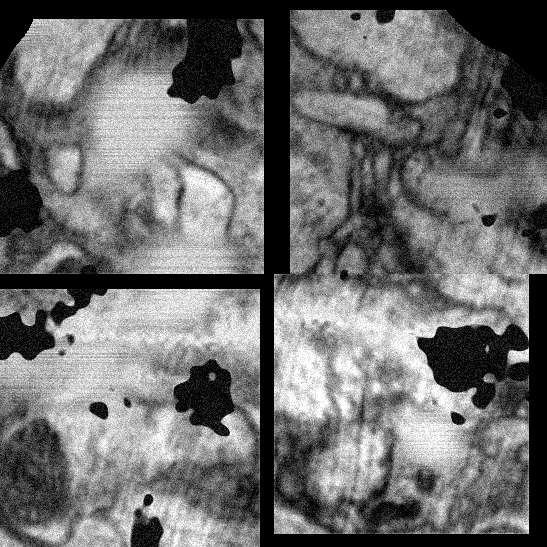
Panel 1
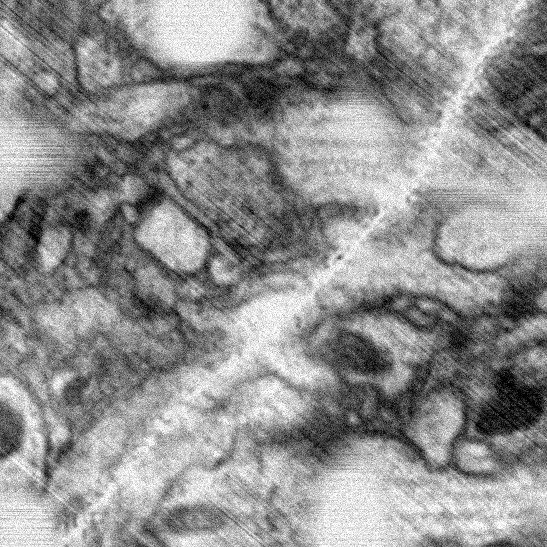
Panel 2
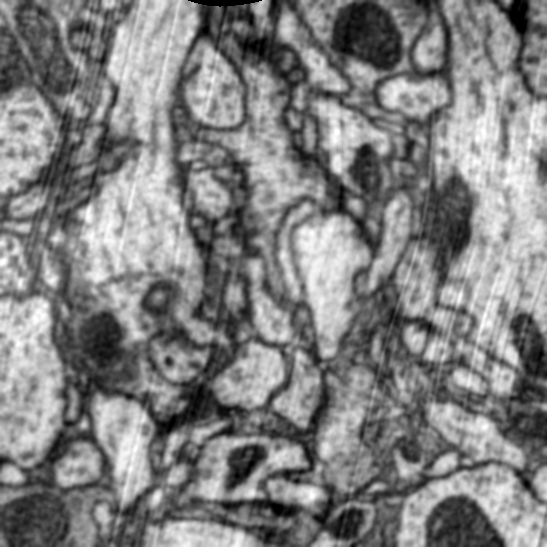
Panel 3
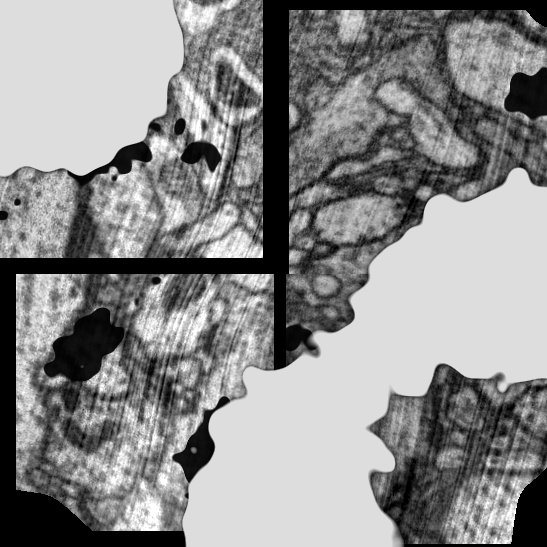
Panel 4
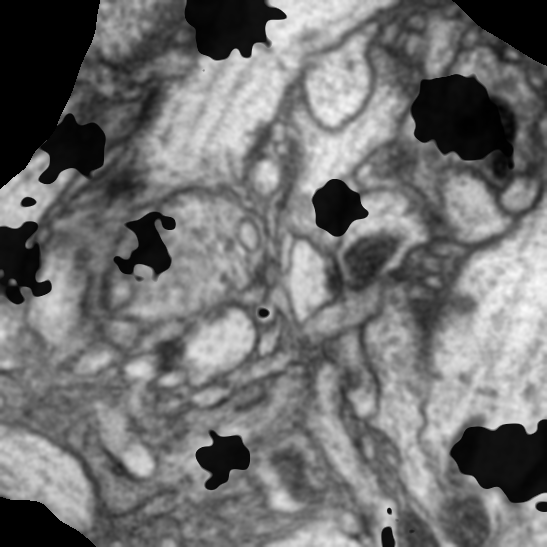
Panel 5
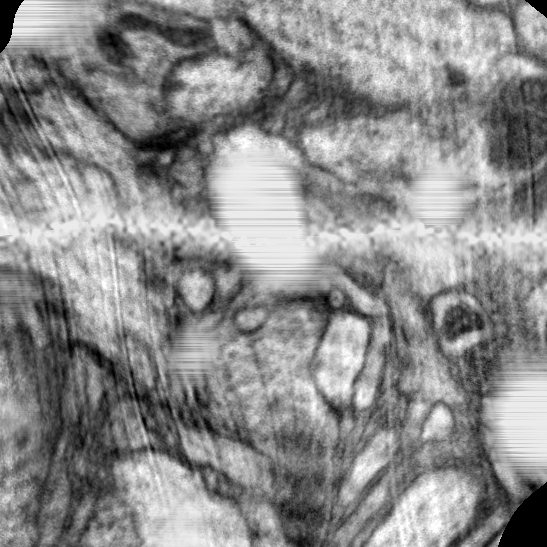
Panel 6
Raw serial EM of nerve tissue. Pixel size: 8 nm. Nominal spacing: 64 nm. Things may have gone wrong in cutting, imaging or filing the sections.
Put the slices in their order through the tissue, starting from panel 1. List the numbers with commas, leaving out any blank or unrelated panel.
1, 6, 4, 5, 2, 3

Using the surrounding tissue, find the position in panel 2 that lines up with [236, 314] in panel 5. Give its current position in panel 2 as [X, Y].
[201, 236]

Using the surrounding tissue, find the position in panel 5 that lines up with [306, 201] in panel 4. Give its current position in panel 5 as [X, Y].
[258, 365]

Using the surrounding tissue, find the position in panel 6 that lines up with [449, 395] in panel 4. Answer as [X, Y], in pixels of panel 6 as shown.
[138, 411]

